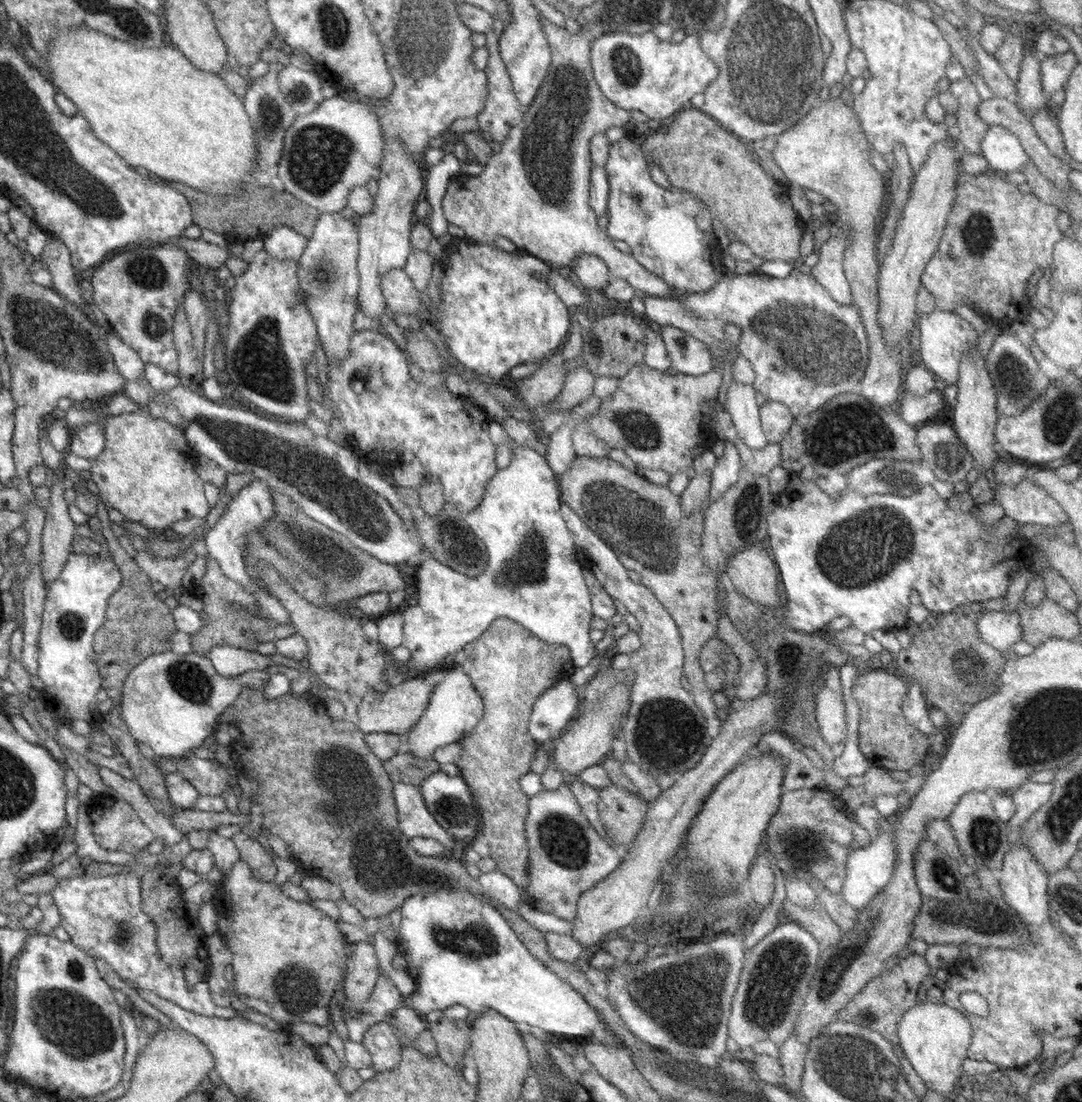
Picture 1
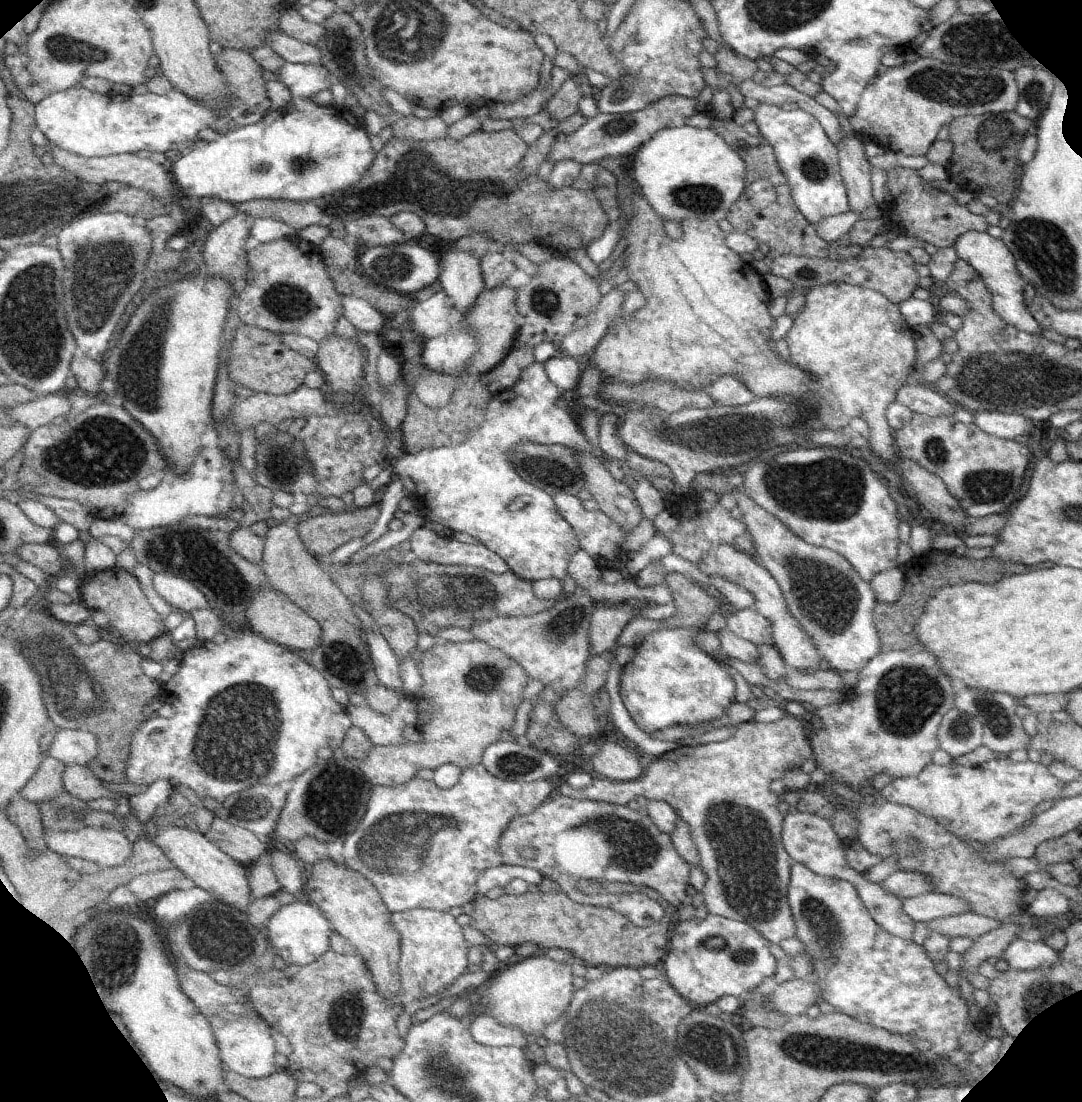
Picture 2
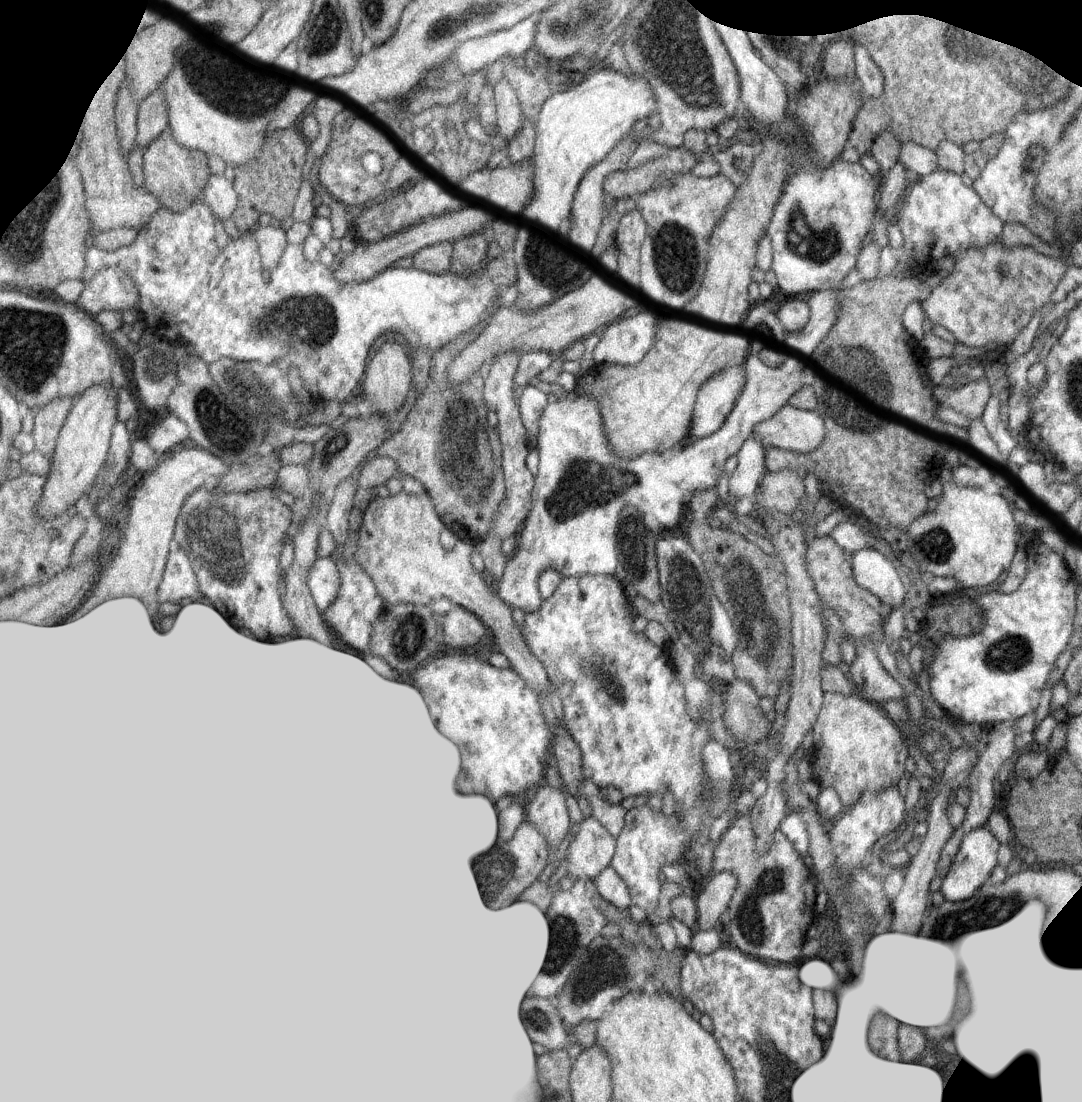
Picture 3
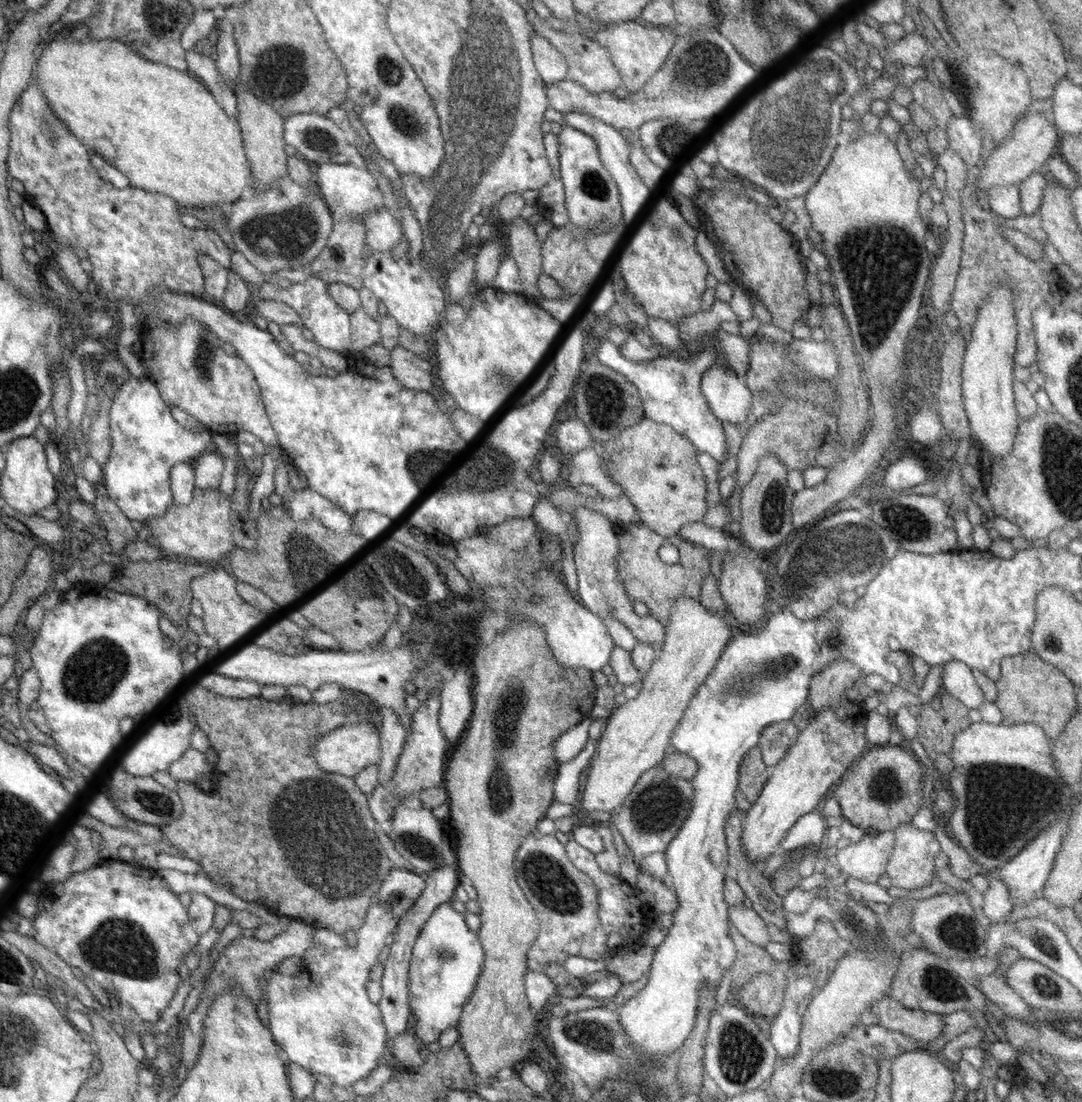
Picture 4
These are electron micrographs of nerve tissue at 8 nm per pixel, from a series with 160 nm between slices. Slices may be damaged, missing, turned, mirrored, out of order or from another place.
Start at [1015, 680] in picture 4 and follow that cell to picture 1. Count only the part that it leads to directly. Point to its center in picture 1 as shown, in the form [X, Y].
[1050, 620]

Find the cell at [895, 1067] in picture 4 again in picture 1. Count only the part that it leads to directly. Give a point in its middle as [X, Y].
[934, 1038]

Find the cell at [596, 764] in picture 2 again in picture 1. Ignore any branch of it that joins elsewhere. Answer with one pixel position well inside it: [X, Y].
[592, 271]

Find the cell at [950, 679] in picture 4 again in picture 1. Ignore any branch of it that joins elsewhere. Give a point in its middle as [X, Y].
[1002, 630]

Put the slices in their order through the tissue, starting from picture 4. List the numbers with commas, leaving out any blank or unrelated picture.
4, 3, 1, 2

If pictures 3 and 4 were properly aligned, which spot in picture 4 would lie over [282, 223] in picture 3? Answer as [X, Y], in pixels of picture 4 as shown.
[918, 703]

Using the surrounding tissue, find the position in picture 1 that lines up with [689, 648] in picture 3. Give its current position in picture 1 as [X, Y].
[348, 479]

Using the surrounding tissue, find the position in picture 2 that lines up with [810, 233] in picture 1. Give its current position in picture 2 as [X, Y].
[482, 934]

